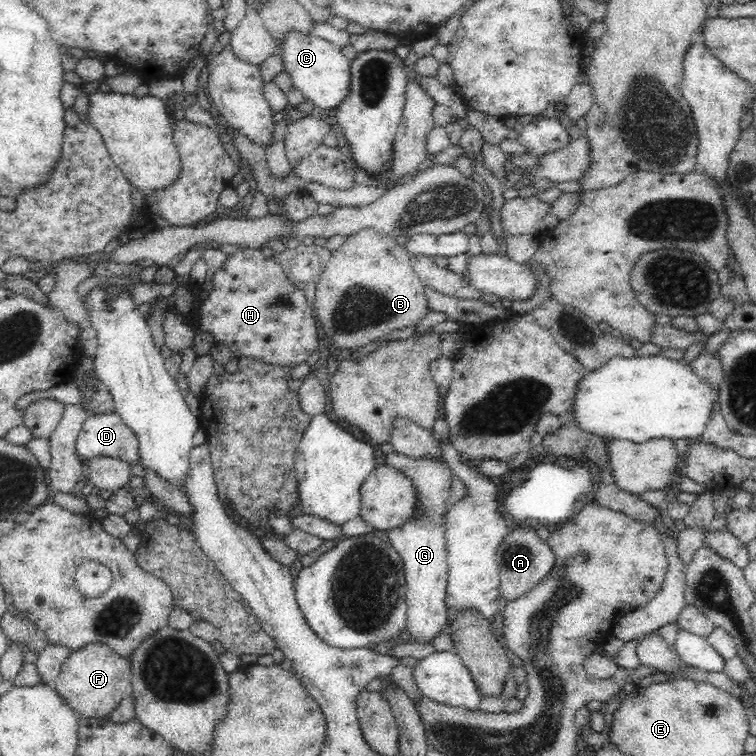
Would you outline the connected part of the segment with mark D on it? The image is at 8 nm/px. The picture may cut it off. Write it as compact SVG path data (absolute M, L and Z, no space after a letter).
M104 412L104 414L89 413L87 419L84 420L85 424L81 429L80 435L76 440L76 455L77 457L92 461L99 457L107 457L112 459L119 459L129 465L144 466L140 463L140 453L138 453L138 439L124 424L120 415L115 412Z

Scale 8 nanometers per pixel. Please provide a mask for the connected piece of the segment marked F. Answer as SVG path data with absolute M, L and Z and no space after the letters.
M90 643L78 650L71 651L64 660L60 674L55 678L53 687L78 716L104 719L122 702L125 695L131 694L131 664L128 658L116 654L108 645Z

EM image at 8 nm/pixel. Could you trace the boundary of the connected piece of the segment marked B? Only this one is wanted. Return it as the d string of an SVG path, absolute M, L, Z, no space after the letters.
M374 228L354 232L332 253L315 288L314 313L317 313L322 337L340 350L353 351L358 346L366 346L390 334L393 330L402 330L412 324L418 324L431 311L424 288L420 277L410 264L410 254L405 247L396 243L394 236L377 232Z

